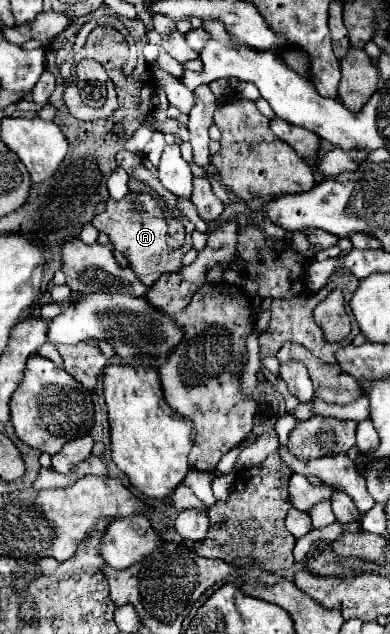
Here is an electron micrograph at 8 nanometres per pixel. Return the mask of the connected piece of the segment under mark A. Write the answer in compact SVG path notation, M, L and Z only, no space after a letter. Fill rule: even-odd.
M128 193L124 195L124 199L120 201L114 201L114 199L108 199L106 203L106 211L102 215L96 215L92 225L102 231L102 233L108 233L110 237L110 243L116 251L124 253L128 259L130 259L130 265L132 265L132 271L140 277L140 281L144 285L152 285L160 275L164 273L170 273L170 271L178 271L182 267L182 255L186 253L186 249L178 249L178 251L172 251L168 245L166 245L166 229L168 229L168 223L166 223L166 215L164 215L164 209L160 205L160 199L150 195L150 193ZM138 201L146 213L134 213L132 211L132 203Z

